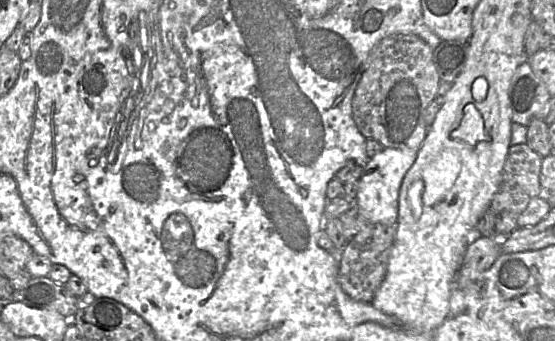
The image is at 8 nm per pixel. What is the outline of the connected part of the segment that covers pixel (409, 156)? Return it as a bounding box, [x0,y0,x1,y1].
[355,148,417,225]

